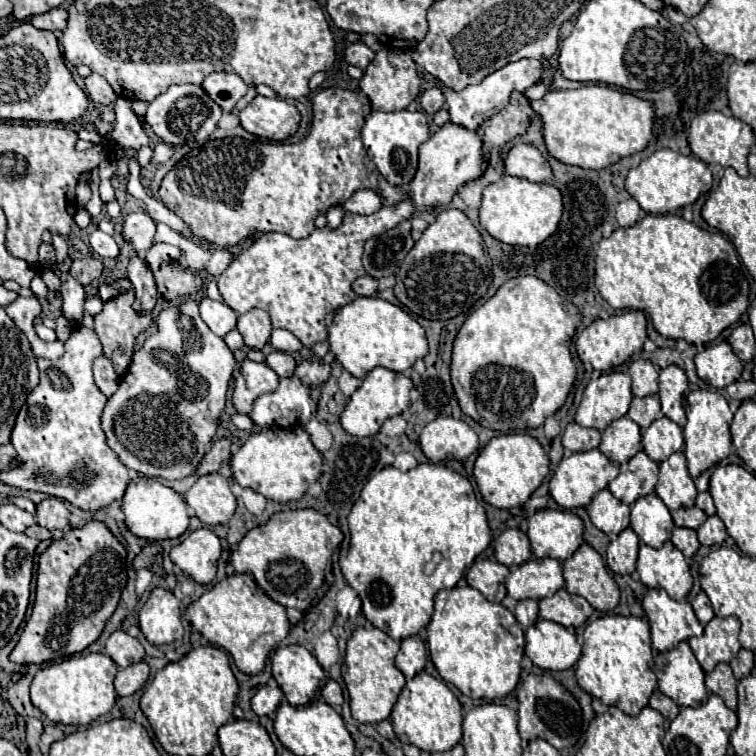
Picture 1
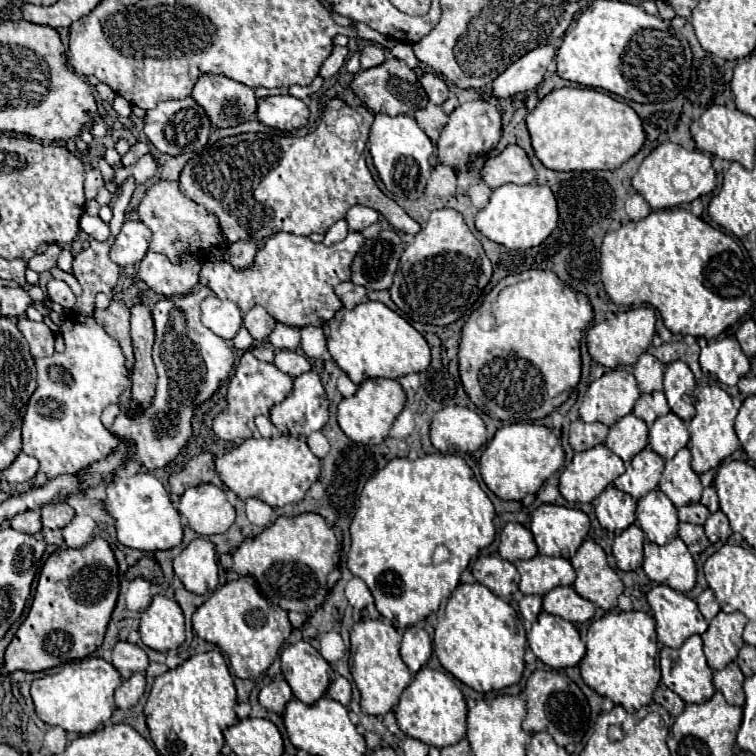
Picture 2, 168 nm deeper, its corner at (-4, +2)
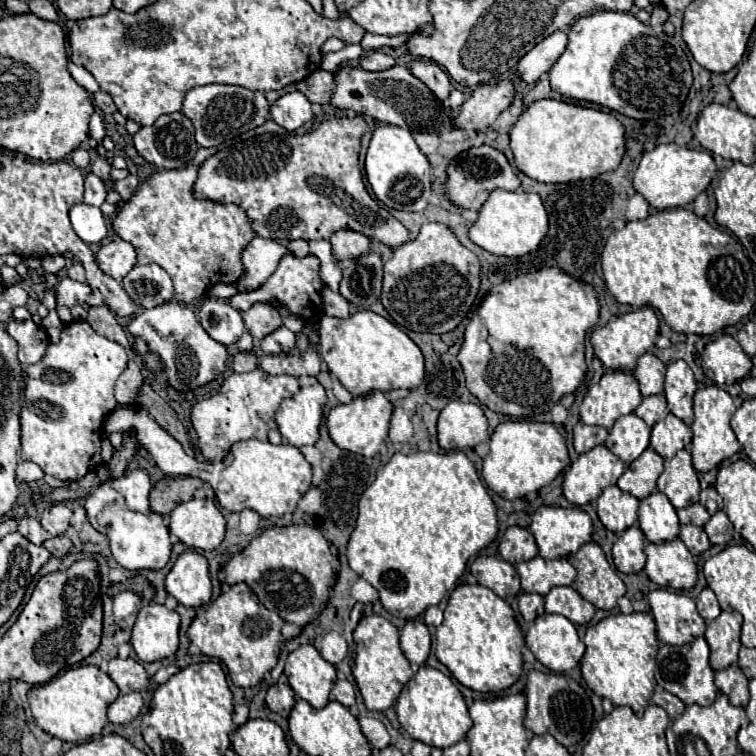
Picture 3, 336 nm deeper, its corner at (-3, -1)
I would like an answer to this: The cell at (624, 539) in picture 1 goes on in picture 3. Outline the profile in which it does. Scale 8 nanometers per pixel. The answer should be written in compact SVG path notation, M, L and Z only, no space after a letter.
M633 525L613 543L613 563L621 573L639 573L645 565L645 535Z

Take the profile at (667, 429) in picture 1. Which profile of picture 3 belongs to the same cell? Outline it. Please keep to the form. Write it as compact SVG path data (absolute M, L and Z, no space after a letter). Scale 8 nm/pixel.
M671 413L665 419L657 421L651 429L651 447L663 459L671 459L677 451L685 449L689 443L691 443L689 425L685 425Z

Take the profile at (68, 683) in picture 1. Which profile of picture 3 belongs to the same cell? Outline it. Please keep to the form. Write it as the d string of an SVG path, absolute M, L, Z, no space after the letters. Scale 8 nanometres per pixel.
M81 665L67 669L43 685L35 685L29 693L29 707L35 723L49 735L61 741L83 743L101 733L107 721L107 707L119 697L119 687L113 679L95 665Z

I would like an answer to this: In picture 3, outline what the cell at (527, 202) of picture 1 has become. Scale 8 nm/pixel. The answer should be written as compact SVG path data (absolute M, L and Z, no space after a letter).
M497 189L489 195L485 205L481 207L477 221L469 229L469 239L489 253L505 257L521 257L539 247L539 243L547 235L547 229L549 229L547 211L537 193L525 193L521 189L519 191Z

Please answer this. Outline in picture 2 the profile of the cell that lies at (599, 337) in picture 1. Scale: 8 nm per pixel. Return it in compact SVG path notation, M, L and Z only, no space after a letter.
M650 306L632 308L628 312L618 314L612 320L604 320L600 324L594 324L586 334L588 352L594 360L598 360L606 368L620 368L620 366L634 366L638 356L646 352L646 348L652 344L656 326L656 312Z

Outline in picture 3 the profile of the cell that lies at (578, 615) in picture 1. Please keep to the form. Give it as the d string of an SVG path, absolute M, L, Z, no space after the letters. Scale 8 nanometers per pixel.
M553 587L545 595L545 611L559 613L567 617L571 623L585 625L595 615L595 605L585 601L573 587Z

